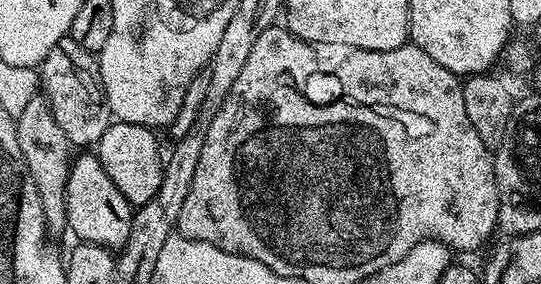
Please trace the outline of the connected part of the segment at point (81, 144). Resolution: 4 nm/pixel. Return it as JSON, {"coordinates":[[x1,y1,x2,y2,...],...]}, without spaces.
{"coordinates":[[71,35,63,36,46,54,38,66,39,87,48,104,54,110,54,122,62,126,69,145,84,150,99,145,102,134,106,134,110,123,108,103,104,101,104,89,100,87,98,60,93,53,82,50]]}

